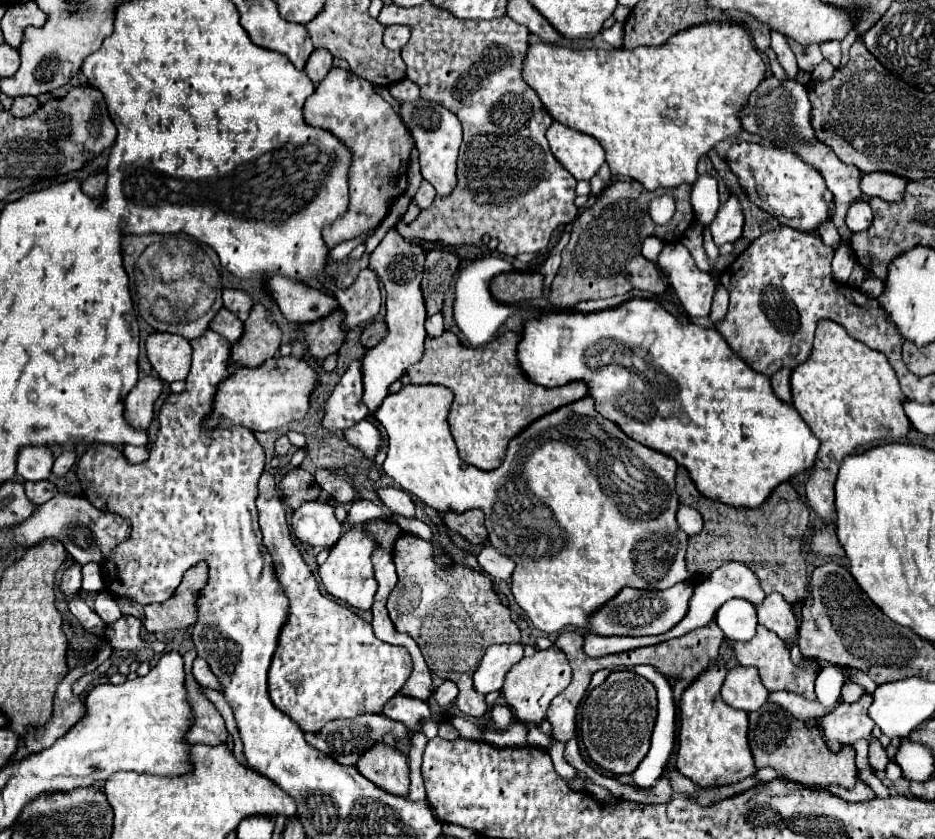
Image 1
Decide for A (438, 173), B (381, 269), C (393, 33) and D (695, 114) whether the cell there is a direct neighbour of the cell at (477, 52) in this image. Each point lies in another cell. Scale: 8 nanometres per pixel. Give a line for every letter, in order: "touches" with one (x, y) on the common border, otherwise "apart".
A: touches (460, 143)
B: touches (404, 237)
C: touches (406, 26)
D: touches (533, 88)

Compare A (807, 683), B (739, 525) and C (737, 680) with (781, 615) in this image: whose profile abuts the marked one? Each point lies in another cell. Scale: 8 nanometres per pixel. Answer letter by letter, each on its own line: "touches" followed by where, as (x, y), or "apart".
A: touches (771, 630)
B: touches (780, 594)
C: apart

